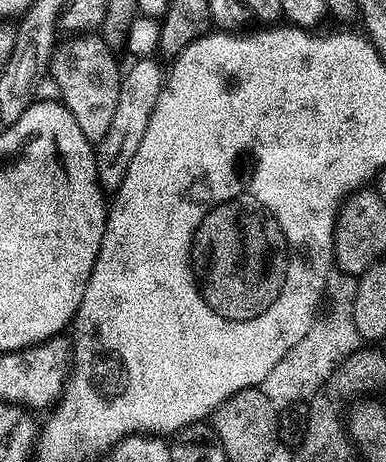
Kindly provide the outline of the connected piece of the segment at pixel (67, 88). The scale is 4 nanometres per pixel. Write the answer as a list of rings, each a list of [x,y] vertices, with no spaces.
[[[76,35],[70,41],[68,45],[55,50],[48,73],[54,76],[54,85],[59,93],[57,96],[66,109],[72,111],[72,119],[76,119],[80,131],[84,131],[90,142],[97,143],[108,135],[108,127],[112,127],[112,119],[116,116],[123,70],[118,69],[118,61],[110,50],[113,48],[101,36]]]

